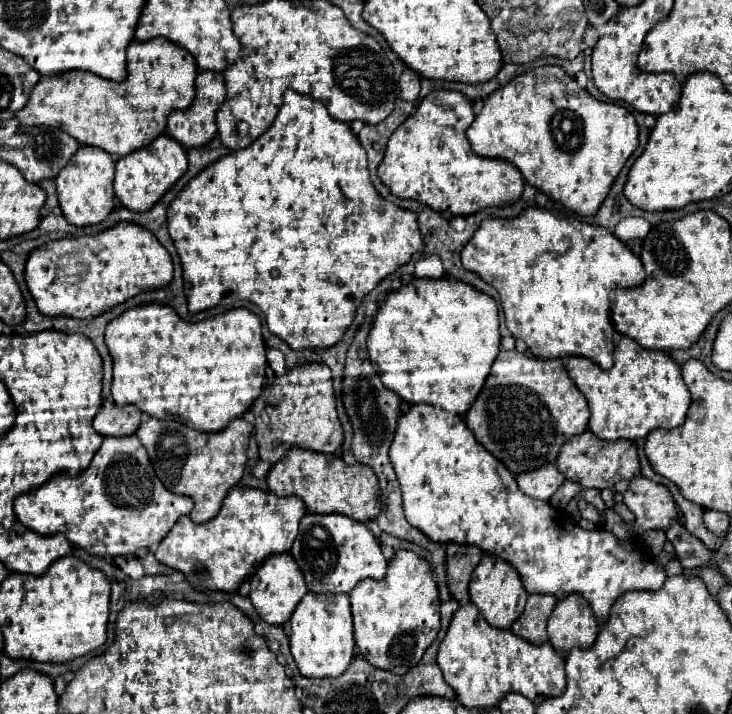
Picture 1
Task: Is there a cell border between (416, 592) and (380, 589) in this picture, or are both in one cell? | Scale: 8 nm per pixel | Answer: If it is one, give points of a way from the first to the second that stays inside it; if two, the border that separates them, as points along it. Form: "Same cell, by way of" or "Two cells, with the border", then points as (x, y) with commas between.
Same cell, by way of (398, 595)

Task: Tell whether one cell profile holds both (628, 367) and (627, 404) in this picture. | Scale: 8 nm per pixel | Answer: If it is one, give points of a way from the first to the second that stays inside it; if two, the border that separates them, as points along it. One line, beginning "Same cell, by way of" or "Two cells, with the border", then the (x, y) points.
Same cell, by way of (625, 386)

